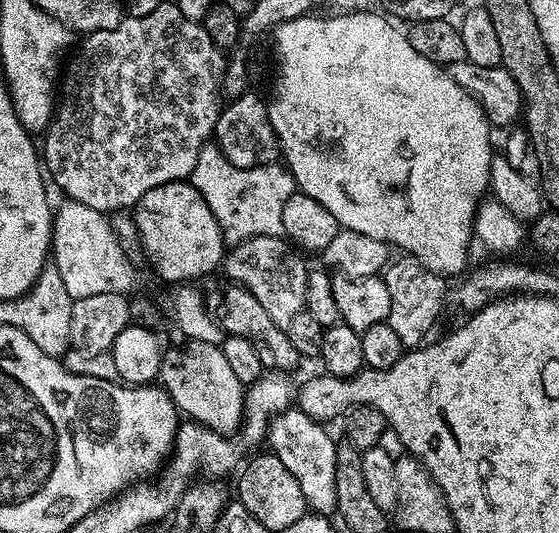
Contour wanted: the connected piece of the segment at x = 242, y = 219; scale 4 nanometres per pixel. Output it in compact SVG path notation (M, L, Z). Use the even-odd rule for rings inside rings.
M206 145L195 161L191 182L207 201L207 209L215 213L226 244L242 243L256 235L282 234L283 207L295 192L293 174L284 166L272 162L259 167L236 167L226 161L216 145Z

